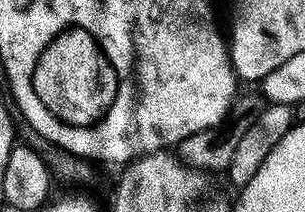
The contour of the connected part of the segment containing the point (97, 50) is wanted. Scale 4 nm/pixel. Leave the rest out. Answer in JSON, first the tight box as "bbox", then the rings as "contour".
{"bbox":[35,29,115,123],"contour":[[[73,29],[73,33],[65,33],[61,39],[57,39],[51,49],[41,57],[41,63],[35,70],[35,95],[39,99],[42,110],[49,113],[58,122],[65,123],[67,111],[71,111],[71,97],[75,93],[84,98],[87,87],[109,87],[111,98],[115,96],[115,79],[113,71],[101,57],[101,47],[93,35],[89,35],[85,29]]]}

